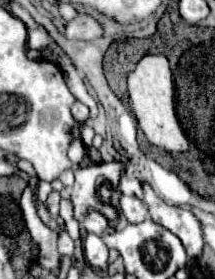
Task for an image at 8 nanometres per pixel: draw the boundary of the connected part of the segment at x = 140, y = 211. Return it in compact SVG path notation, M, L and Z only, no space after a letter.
M122 194L120 200L118 200L118 206L120 206L120 212L126 216L126 220L132 222L132 224L142 222L142 220L148 218L148 208L136 196L124 196Z

